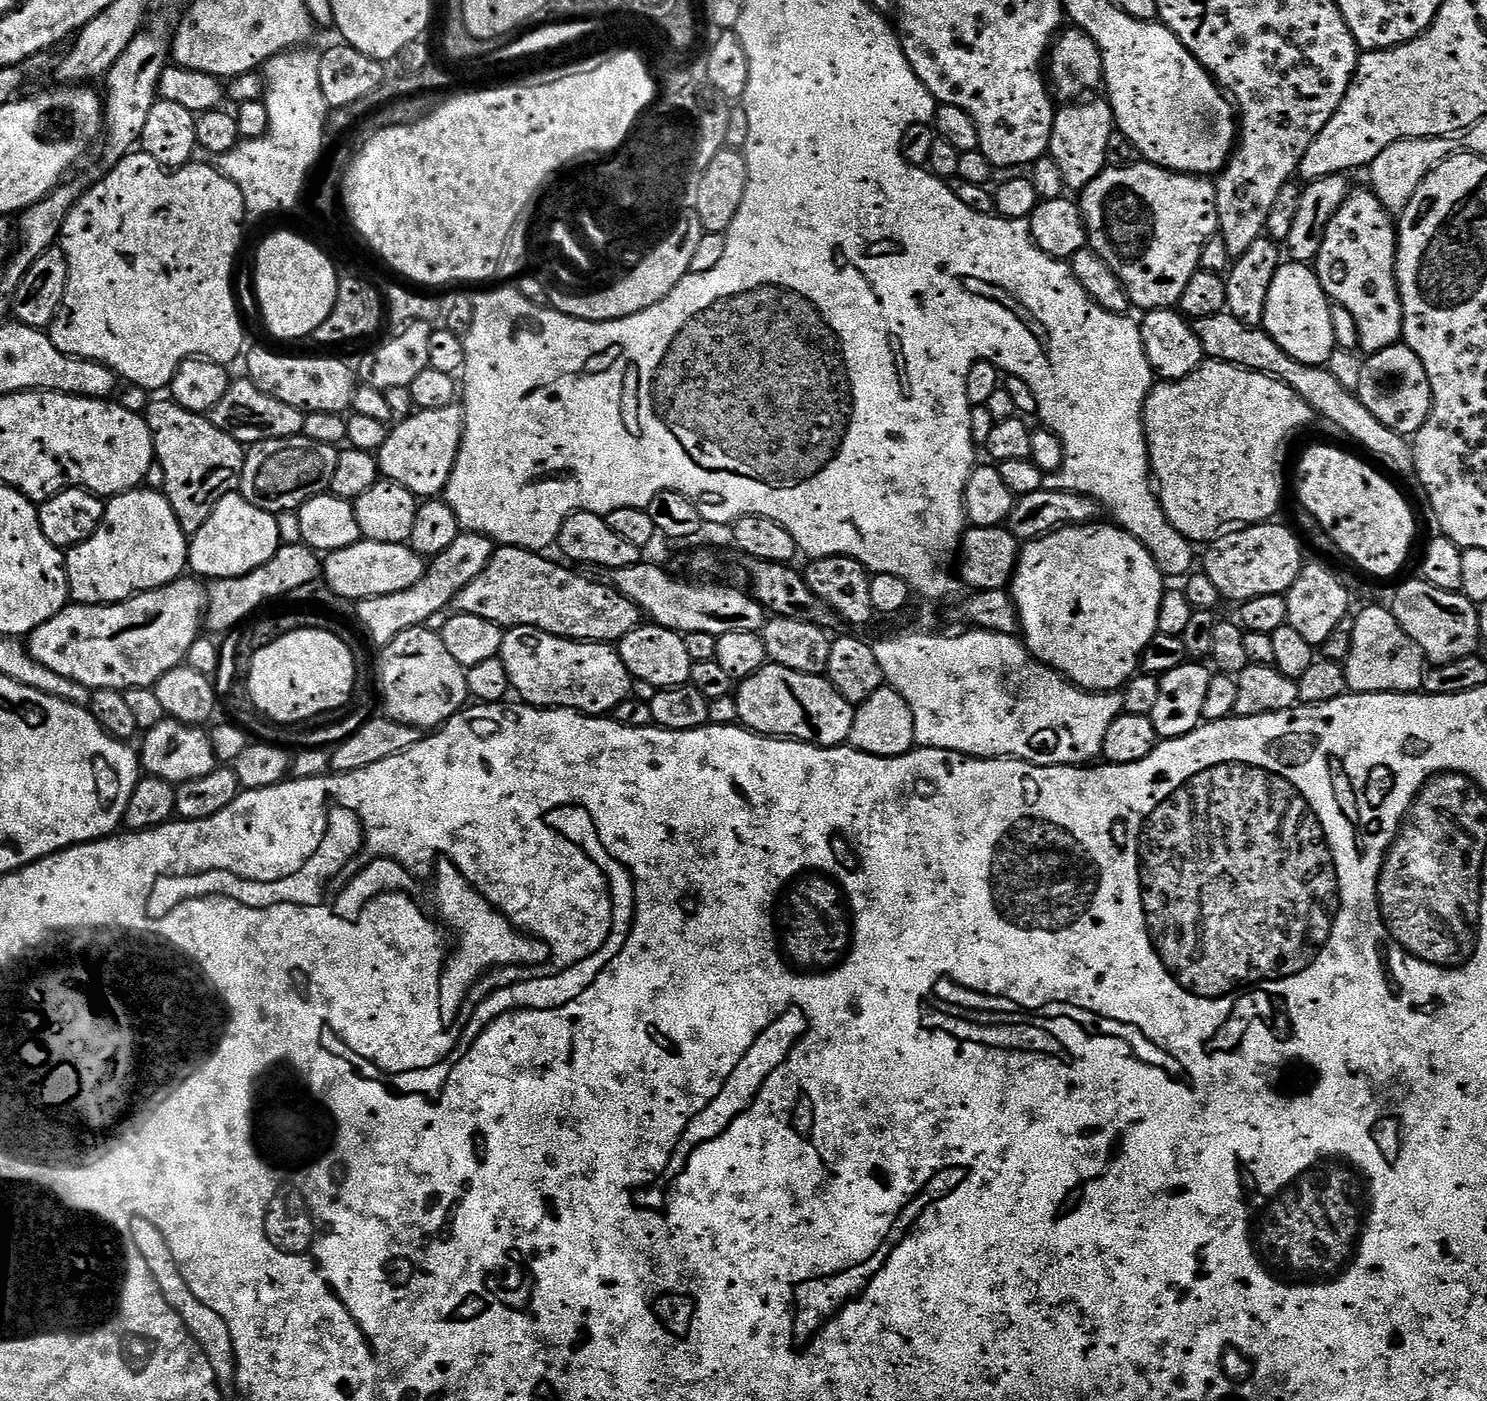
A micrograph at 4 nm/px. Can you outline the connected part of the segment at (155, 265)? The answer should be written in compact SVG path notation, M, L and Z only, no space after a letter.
M133 150L128 153L128 155L121 158L121 160L115 161L111 165L112 168L92 189L85 191L81 195L80 199L77 200L76 204L70 210L70 214L66 218L66 222L62 226L60 231L60 238L58 241L58 246L63 250L68 256L68 281L66 282L66 294L62 298L60 303L60 309L58 314L54 319L52 319L50 325L50 335L54 346L58 346L58 350L62 350L62 354L67 356L77 356L78 358L90 358L94 362L102 362L110 370L116 372L117 377L123 378L125 376L125 381L128 384L137 384L140 388L147 388L149 393L156 394L159 388L167 389L172 383L174 374L178 370L178 366L184 360L190 360L193 358L203 358L206 360L213 360L219 364L225 366L232 366L232 363L241 356L245 351L244 348L244 324L240 321L240 312L236 309L236 296L232 293L232 267L236 264L236 251L240 248L240 239L244 236L244 226L246 226L246 219L244 215L244 203L242 202L242 194L238 190L238 186L234 186L234 182L230 182L230 178L226 178L215 166L211 164L200 164L200 163L191 163L187 164L184 168L173 168L171 170L164 168L158 162L154 162L154 158L150 158L150 154L139 150Z

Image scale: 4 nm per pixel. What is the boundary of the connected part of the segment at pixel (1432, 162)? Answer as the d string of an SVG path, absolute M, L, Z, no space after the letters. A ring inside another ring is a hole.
M1427 136L1413 140L1399 140L1386 146L1386 150L1382 150L1382 154L1378 154L1378 158L1374 158L1374 162L1367 169L1366 175L1372 183L1369 184L1370 191L1380 199L1387 212L1403 214L1410 198L1414 198L1418 186L1422 186L1424 179L1443 160L1447 160L1457 151L1456 142L1451 136Z

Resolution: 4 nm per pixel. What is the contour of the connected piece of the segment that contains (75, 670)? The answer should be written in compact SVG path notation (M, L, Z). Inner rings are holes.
M181 578L161 588L149 592L140 592L129 600L117 604L77 604L69 603L50 622L42 622L29 632L26 637L28 653L34 662L46 666L46 670L54 670L54 674L62 674L62 678L70 678L83 688L150 688L170 670L181 667L188 659L190 646L201 639L200 624L205 623L208 610L208 593L199 579Z

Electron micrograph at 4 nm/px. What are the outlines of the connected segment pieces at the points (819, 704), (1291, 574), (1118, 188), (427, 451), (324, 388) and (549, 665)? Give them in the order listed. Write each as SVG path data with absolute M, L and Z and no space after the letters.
M765 663L752 676L739 681L734 695L738 702L739 723L761 736L775 736L785 740L801 740L803 744L814 744L817 748L838 748L848 744L848 735L854 726L856 708L823 675L807 676L790 670L781 664Z
M1265 522L1240 526L1235 530L1228 530L1217 535L1207 545L1208 553L1202 556L1202 571L1210 578L1210 582L1214 582L1214 586L1218 586L1220 595L1225 601L1243 602L1250 598L1262 598L1262 594L1284 596L1290 590L1290 586L1294 586L1301 568L1306 563L1306 557L1300 553L1299 538L1290 529L1276 523Z
M1147 162L1131 164L1128 168L1105 167L1104 172L1079 193L1078 203L1086 226L1088 247L1114 270L1114 274L1118 274L1136 310L1175 309L1182 298L1182 290L1186 290L1186 282L1190 282L1200 268L1203 248L1212 236L1217 235L1220 226L1216 186L1211 179L1172 172Z
M459 403L442 410L416 410L399 421L397 428L389 431L386 442L380 448L378 459L380 475L398 486L406 486L417 498L436 498L448 485L454 462L464 433L464 409Z
M264 348L249 351L247 379L258 386L266 394L278 398L278 402L286 402L286 406L294 406L302 413L309 412L339 412L347 413L352 406L352 399L358 387L357 377L340 360L331 360L328 356L283 356L280 352L267 352Z
M518 626L517 628L510 628L504 632L504 640L501 643L499 652L500 661L506 666L506 674L512 683L511 691L517 692L519 699L526 704L535 704L538 708L575 708L576 711L584 713L585 716L604 716L611 714L618 706L618 702L629 699L630 693L624 688L624 680L628 677L626 666L622 662L619 651L611 643L597 644L595 642L581 642L579 640L568 640L564 636L555 636L549 632L543 632L537 628L530 626Z

